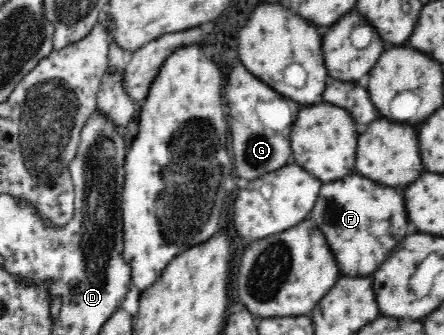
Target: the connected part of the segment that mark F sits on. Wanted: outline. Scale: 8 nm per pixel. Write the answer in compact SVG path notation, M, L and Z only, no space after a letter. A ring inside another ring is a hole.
M359 173L347 175L335 183L325 183L325 187L321 187L319 201L311 211L311 219L315 219L321 231L325 231L345 275L369 275L371 271L375 271L395 249L395 245L379 243L385 235L391 235L391 229L393 235L399 237L399 241L409 233L409 219L403 193L395 187L375 183L373 179L363 177ZM381 223L391 225L385 225L383 231Z

